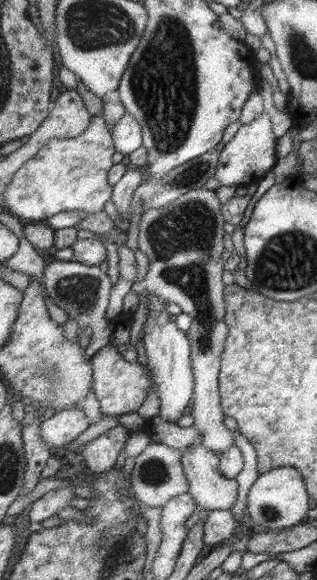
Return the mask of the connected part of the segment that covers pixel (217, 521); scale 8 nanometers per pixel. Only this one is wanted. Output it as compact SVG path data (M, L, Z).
M218 510L208 512L204 526L203 541L208 546L218 547L224 545L238 531L238 523L231 510Z

